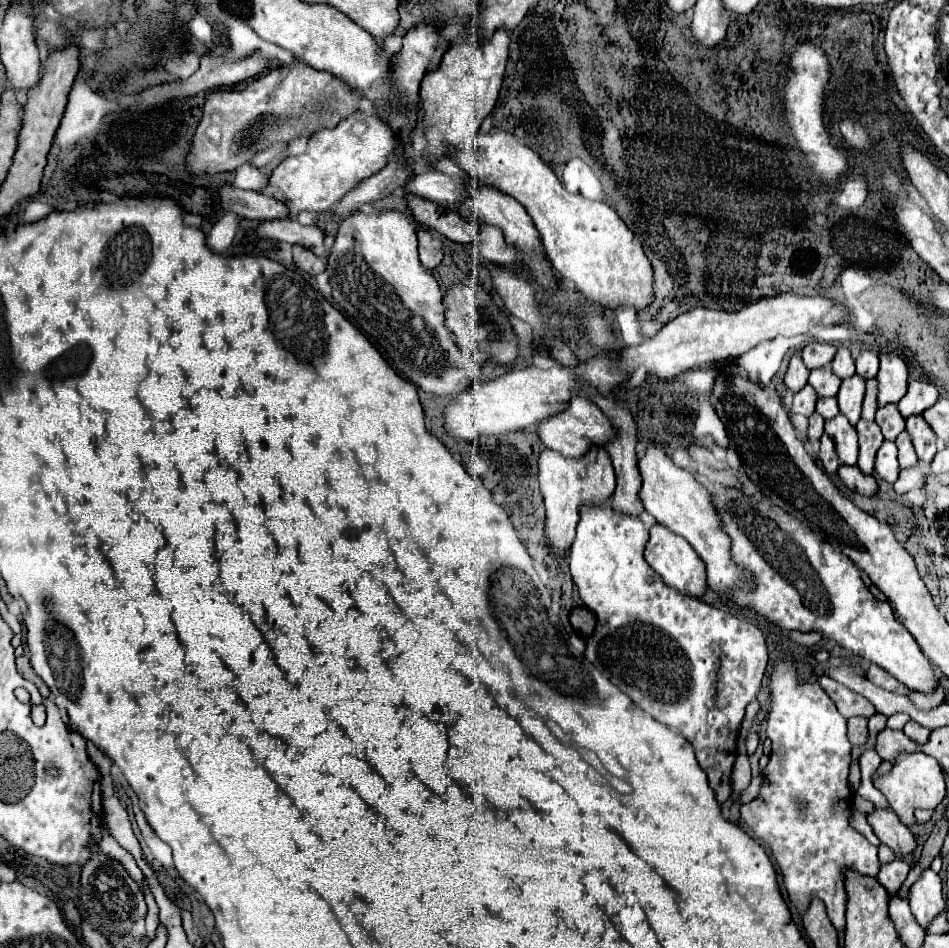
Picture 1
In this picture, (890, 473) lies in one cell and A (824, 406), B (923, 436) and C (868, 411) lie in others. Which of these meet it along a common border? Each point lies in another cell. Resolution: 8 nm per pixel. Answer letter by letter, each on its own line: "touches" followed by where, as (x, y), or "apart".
A: apart
B: apart
C: apart

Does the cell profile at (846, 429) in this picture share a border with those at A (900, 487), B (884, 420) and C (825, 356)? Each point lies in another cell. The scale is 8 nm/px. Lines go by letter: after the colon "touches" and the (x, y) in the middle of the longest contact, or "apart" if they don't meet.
A: apart
B: apart
C: apart

